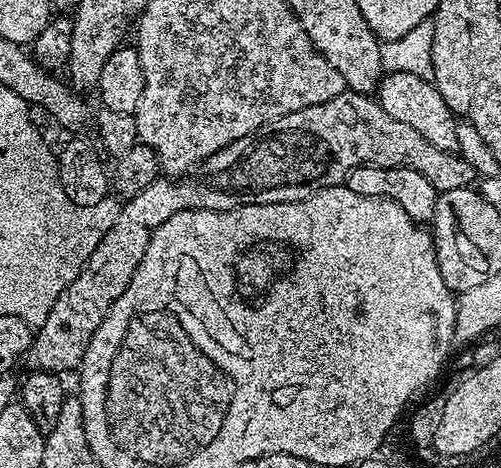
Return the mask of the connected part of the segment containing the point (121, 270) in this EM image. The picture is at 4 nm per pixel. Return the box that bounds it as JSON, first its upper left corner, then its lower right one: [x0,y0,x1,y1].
[23,89,479,373]

